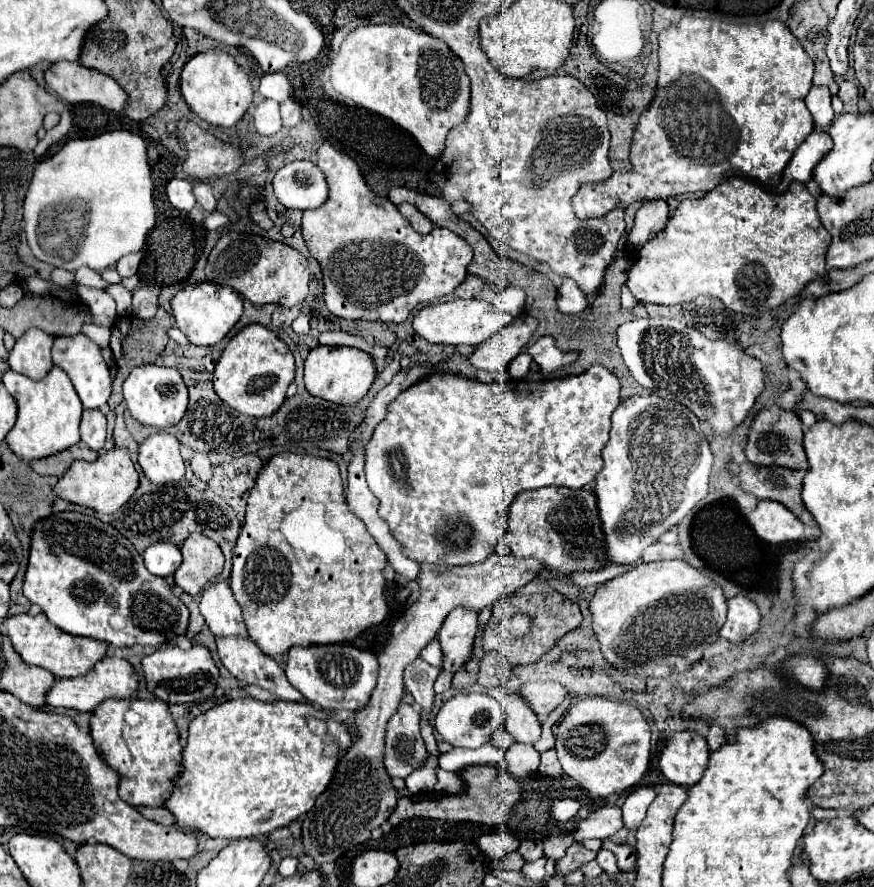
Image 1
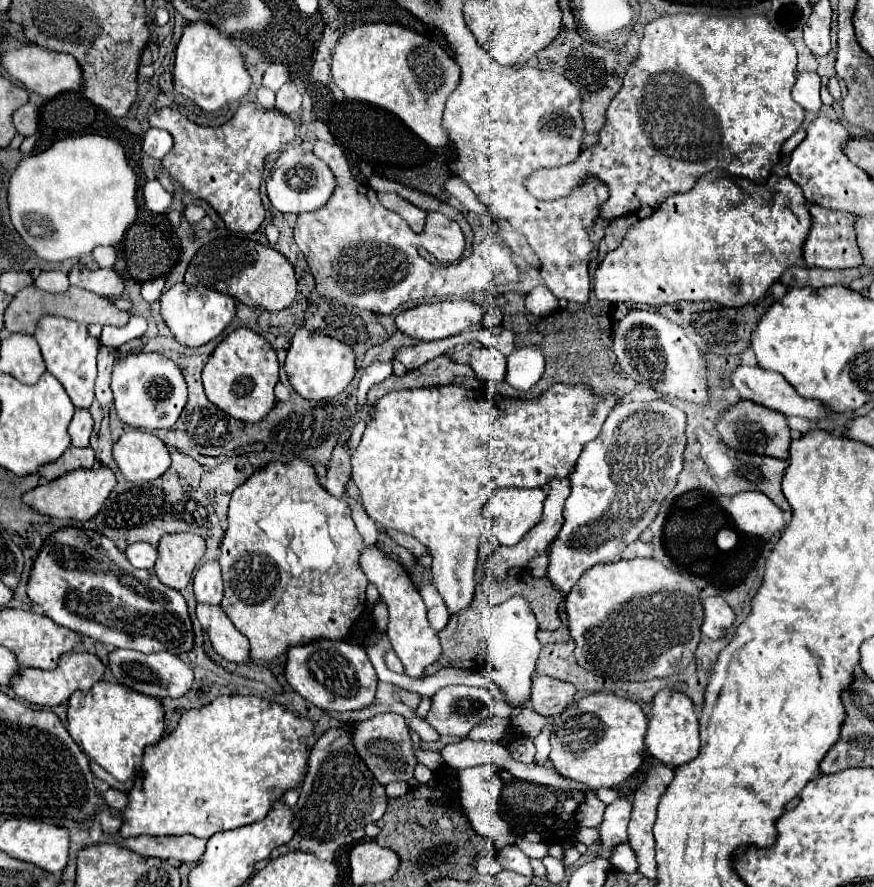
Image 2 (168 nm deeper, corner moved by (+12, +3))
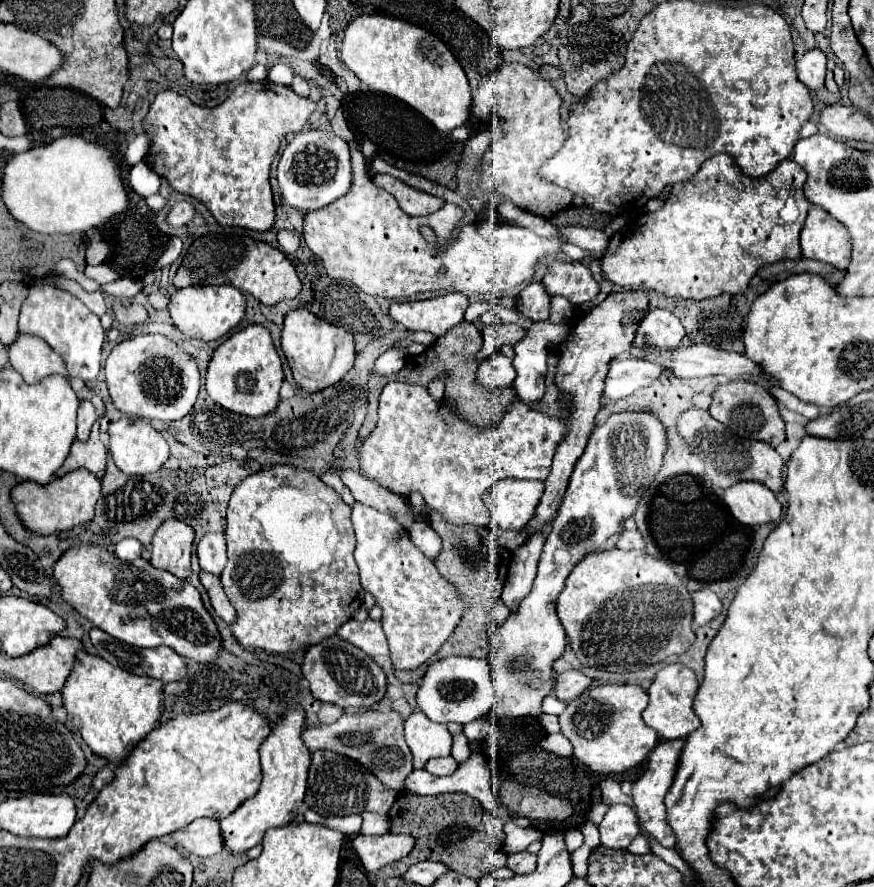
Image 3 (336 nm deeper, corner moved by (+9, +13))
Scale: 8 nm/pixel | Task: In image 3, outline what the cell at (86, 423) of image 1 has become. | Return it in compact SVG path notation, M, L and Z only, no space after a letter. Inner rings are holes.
M84 400L84 402L80 402L80 408L78 408L78 440L88 440L88 436L90 436L90 428L92 428L92 424L96 422L96 410L94 410L94 406L92 406L92 402L88 402L88 400Z

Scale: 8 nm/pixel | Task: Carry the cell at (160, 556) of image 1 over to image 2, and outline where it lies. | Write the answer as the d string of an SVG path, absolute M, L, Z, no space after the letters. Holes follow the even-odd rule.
M137 542L137 544L127 546L125 556L135 568L153 570L153 564L157 560L157 548L151 546L151 544L145 544L145 542Z

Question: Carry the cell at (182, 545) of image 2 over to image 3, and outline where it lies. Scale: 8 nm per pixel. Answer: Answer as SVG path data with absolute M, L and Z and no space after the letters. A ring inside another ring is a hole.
M170 518L164 522L152 538L152 558L154 568L166 570L180 580L190 578L190 554L192 554L194 530L180 520Z

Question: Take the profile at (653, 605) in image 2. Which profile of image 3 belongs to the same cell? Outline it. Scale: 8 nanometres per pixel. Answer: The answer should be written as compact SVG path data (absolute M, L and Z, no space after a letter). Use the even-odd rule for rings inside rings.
M644 542L642 550L622 550L616 546L614 550L588 554L588 558L582 558L574 566L572 574L568 576L568 582L564 582L564 590L558 594L556 614L582 666L608 672L632 672L650 664L658 664L672 654L682 654L694 644L696 636L692 630L690 592L676 576L672 566L664 562L664 557L665 561L670 561L657 545L656 548L646 548Z

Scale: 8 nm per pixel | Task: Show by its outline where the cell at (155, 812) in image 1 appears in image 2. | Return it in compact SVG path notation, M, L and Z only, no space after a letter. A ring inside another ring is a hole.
M109 788L107 792L103 792L101 794L103 796L103 800L109 804L109 808L113 808L113 810L123 810L125 806L127 806L127 794L123 794L123 792L119 792L119 790L113 790L113 788Z

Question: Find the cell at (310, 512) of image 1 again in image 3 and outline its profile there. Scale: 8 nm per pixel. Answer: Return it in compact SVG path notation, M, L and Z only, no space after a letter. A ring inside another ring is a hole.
M274 466L270 470L258 472L248 476L244 482L240 482L240 486L236 486L236 490L232 492L230 504L228 504L228 514L226 514L228 526L226 526L226 542L228 542L228 564L222 570L220 578L224 584L224 592L230 598L232 606L236 608L236 622L232 624L232 632L238 638L238 642L242 646L254 646L254 648L262 648L266 652L274 652L274 654L284 654L284 652L296 652L300 648L308 648L314 644L320 644L324 638L334 636L334 632L338 630L338 626L342 626L344 622L348 622L354 614L354 610L362 604L362 594L358 600L358 592L360 592L360 578L358 578L358 566L354 562L354 530L352 530L352 522L350 522L350 506L332 490L328 488L316 474L312 472L298 472L294 466Z

